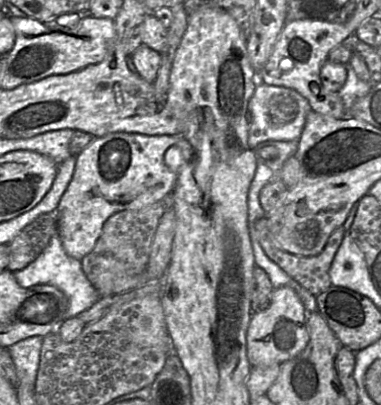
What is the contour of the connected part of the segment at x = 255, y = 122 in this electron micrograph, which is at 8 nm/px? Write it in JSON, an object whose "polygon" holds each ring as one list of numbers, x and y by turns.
{"polygon":[[265,83,259,84,249,101,249,147,254,149,258,144,268,140,298,141,310,111,309,101,296,90]]}

